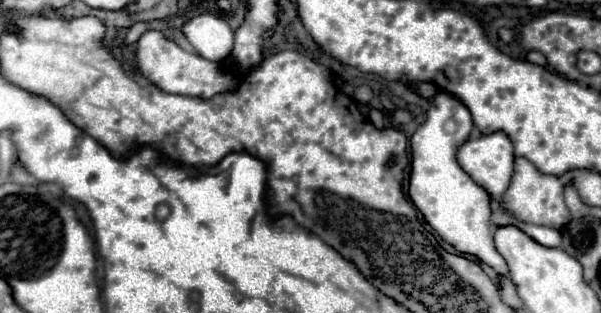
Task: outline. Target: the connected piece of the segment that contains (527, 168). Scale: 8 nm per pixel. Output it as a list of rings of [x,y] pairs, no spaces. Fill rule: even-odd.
[[[523,157],[515,159],[515,173],[513,173],[513,185],[509,187],[509,193],[505,193],[505,209],[511,213],[517,213],[521,221],[529,221],[535,225],[549,225],[553,229],[561,229],[569,223],[569,211],[563,201],[563,187],[569,183],[571,175],[543,175],[539,173],[533,163],[525,161]]]

